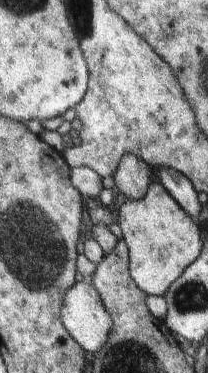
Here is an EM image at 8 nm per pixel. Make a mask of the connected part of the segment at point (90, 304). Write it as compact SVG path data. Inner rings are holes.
M88 279L74 282L64 294L59 316L68 335L92 355L102 347L110 331L110 316Z

